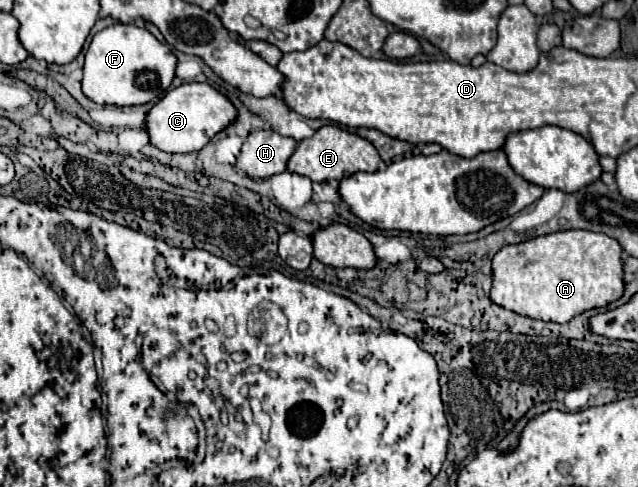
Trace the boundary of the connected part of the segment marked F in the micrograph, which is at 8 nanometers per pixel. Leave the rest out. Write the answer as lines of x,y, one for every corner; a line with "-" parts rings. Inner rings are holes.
117,23
95,33
91,39
85,53
83,93
99,105
145,105
161,99
169,91
175,79
175,69
177,57
167,43
159,41
145,27
137,27
135,23

